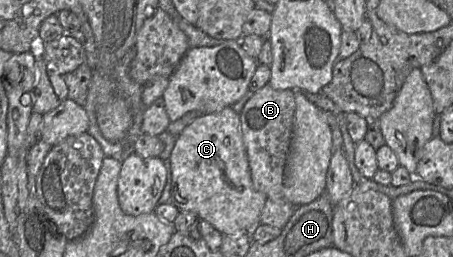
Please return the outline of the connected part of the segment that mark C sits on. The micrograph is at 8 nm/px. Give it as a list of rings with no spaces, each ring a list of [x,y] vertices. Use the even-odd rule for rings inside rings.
[[[232,106],[202,115],[177,137],[169,158],[172,172],[170,203],[180,211],[193,212],[224,236],[250,234],[260,224],[267,197],[254,187],[240,115]]]

